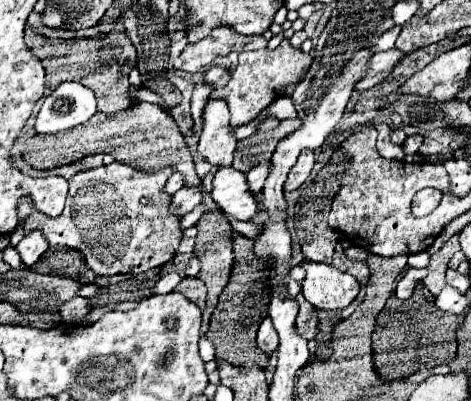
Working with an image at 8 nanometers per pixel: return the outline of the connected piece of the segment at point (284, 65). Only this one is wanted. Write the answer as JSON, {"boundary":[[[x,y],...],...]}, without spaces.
{"boundary":[[[282,39],[278,49],[256,49],[256,51],[244,51],[238,57],[238,67],[232,71],[232,77],[226,87],[216,89],[210,93],[210,99],[222,99],[226,101],[230,109],[230,125],[244,125],[252,121],[266,105],[270,105],[274,99],[282,97],[288,85],[294,85],[298,77],[310,67],[312,57],[304,53],[298,47],[292,47],[290,39]]]}

